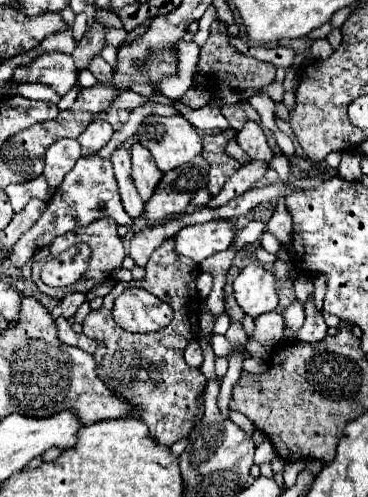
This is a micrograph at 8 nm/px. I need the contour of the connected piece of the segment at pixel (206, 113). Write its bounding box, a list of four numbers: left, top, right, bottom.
[173,101,231,130]

